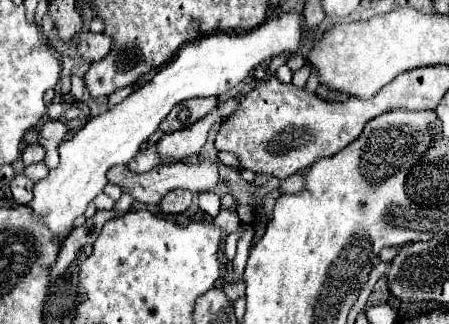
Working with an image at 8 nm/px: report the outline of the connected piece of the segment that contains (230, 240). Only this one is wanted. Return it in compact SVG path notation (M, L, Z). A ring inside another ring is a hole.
M241 225L237 231L233 231L231 235L227 235L225 239L225 257L231 261L236 255L237 241L243 237L243 233L249 229L249 225Z

